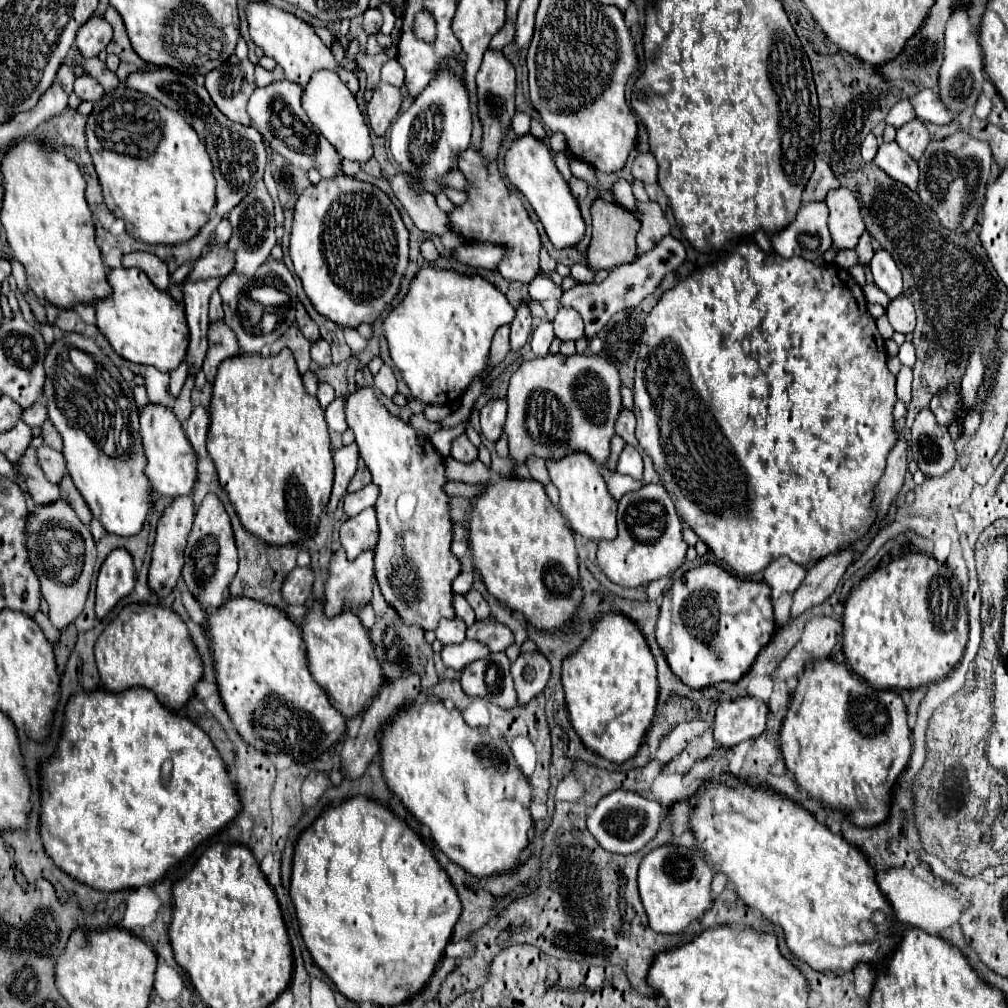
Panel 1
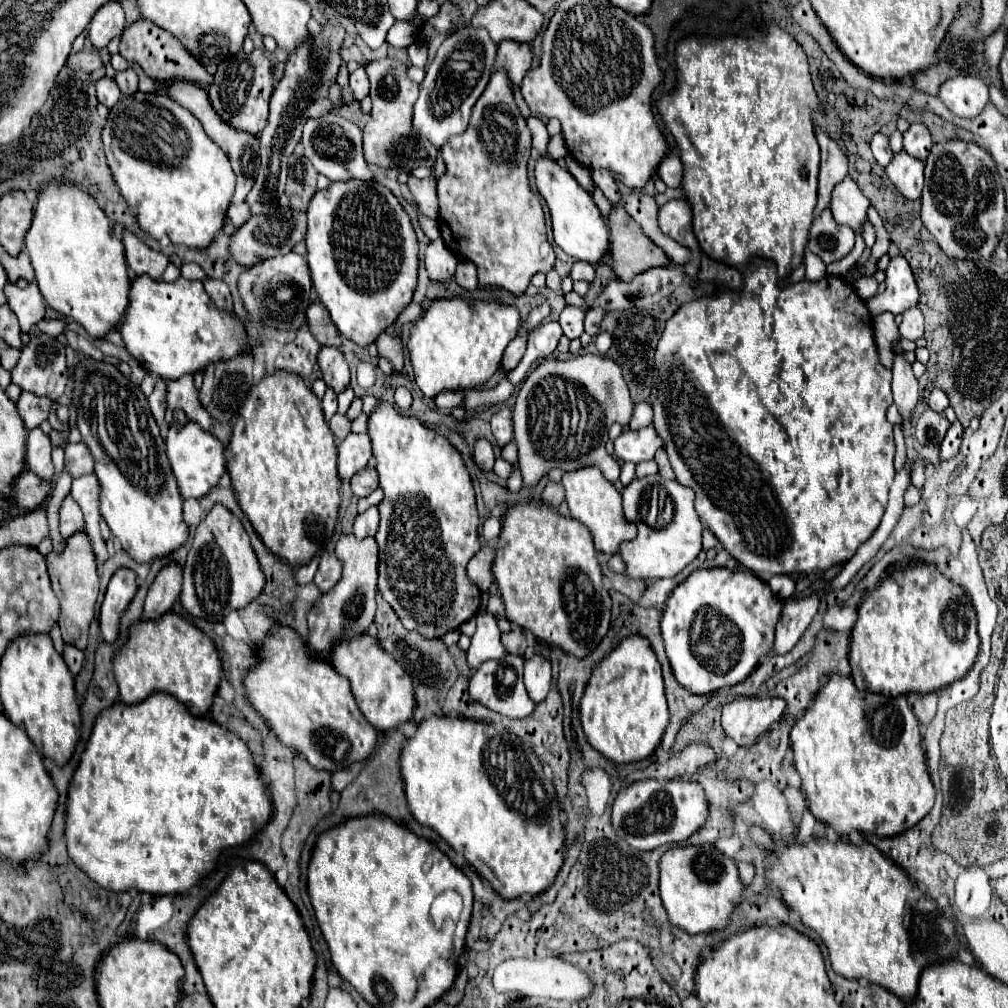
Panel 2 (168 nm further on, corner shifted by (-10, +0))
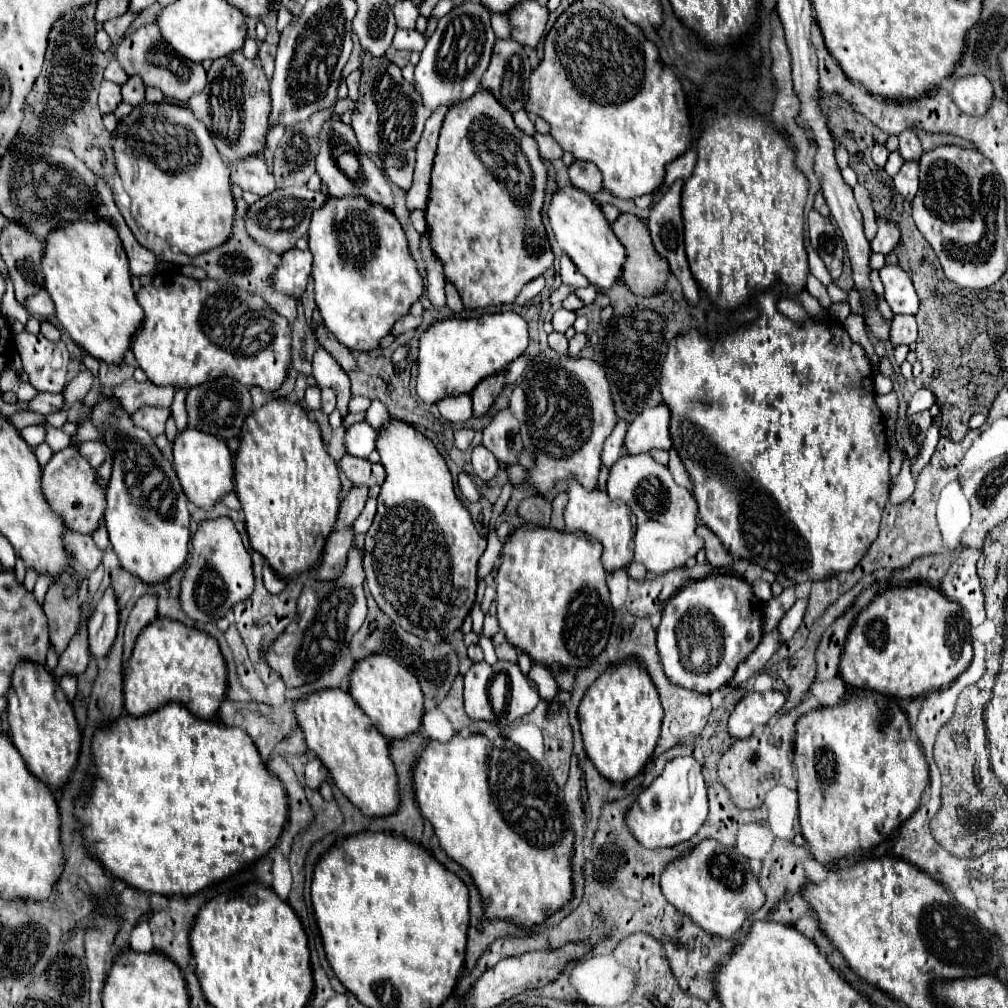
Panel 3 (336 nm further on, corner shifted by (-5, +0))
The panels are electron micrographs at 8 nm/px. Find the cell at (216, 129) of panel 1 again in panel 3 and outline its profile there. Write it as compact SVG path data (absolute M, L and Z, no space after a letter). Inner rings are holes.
M258 155L240 157L240 161L234 161L230 183L238 185L242 191L256 193L258 197L264 197L276 189L274 177L268 173L264 159Z

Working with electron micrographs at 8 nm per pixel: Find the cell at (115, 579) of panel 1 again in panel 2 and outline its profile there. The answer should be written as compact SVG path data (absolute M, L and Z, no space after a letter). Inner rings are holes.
M117 569L117 573L111 577L111 583L105 593L105 601L101 605L99 613L99 629L101 637L107 643L113 643L119 635L119 621L127 605L131 603L133 595L137 591L135 573L131 569Z

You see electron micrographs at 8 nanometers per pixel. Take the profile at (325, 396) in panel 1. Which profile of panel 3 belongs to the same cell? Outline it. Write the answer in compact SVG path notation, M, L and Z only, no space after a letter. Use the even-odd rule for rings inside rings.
M322 389L322 413L330 415L336 409L336 395L332 389Z

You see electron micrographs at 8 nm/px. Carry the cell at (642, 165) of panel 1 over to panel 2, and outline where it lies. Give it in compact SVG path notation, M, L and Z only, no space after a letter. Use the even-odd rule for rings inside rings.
M669 153L661 161L661 165L657 169L657 175L663 179L663 183L667 187L679 187L681 185L681 179L683 179L683 163L681 163L679 155Z

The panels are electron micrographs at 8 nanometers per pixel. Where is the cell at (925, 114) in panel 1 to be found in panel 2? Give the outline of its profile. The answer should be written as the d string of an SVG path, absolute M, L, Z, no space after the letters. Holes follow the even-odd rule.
M953 77L941 85L939 97L959 117L977 117L989 103L989 89L979 77Z

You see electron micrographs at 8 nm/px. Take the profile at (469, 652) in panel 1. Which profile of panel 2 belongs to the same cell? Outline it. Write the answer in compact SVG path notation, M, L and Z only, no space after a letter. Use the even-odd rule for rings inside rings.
M485 609L477 615L477 631L471 637L471 647L467 651L467 661L471 667L479 667L483 661L501 659L505 655L505 647L501 643L501 631L497 627L495 617Z

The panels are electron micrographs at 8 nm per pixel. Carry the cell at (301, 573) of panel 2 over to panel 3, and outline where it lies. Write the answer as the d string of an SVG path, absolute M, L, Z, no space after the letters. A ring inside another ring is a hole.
M264 567L264 585L270 593L282 593L286 587L286 579L282 579L276 571L272 571L272 567Z

